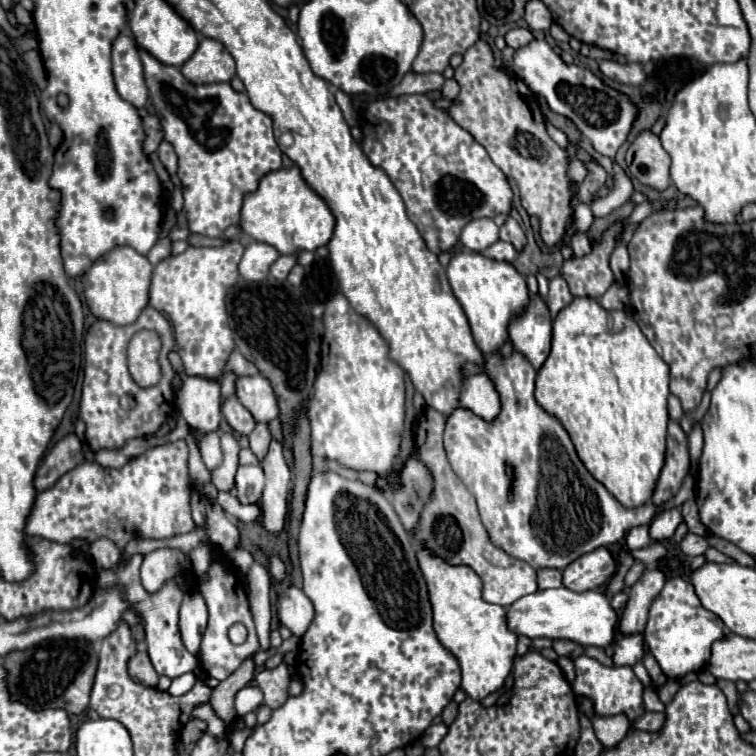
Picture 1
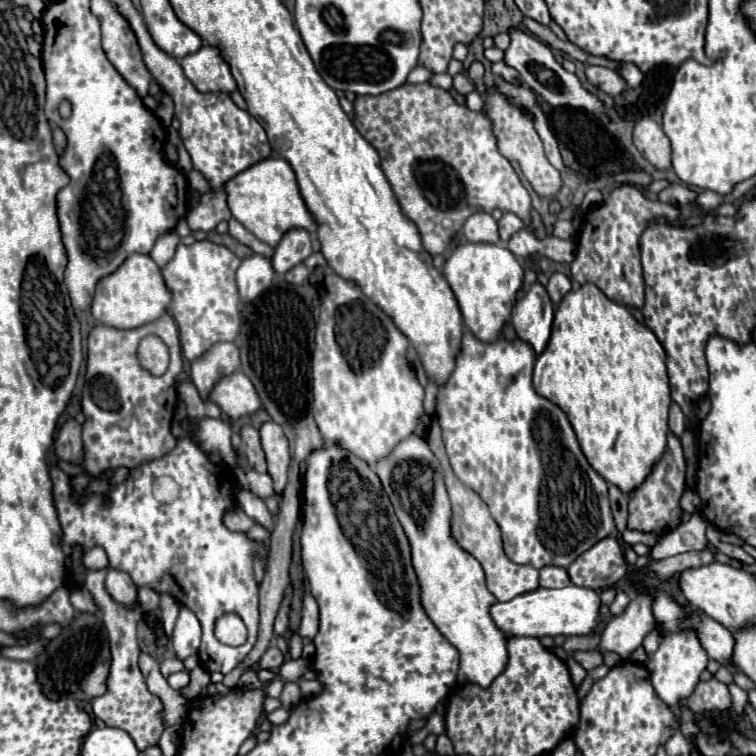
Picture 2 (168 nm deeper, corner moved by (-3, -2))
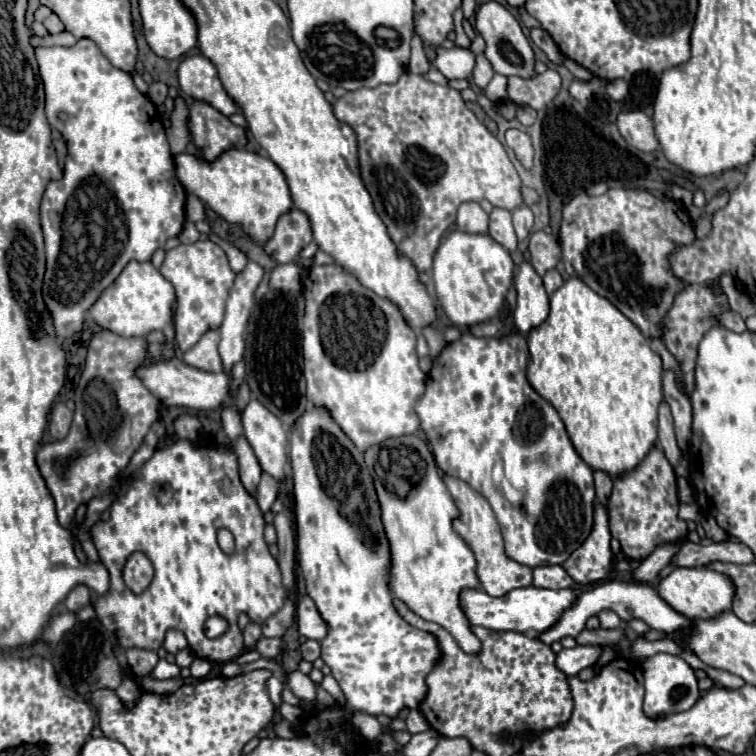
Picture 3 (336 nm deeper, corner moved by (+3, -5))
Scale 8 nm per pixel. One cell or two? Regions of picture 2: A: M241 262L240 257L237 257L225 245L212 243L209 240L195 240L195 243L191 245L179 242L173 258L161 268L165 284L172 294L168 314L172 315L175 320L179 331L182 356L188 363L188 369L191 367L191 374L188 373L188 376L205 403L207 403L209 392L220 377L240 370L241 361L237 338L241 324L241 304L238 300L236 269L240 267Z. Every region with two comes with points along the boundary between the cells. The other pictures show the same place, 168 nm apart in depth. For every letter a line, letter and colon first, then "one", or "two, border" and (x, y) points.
A: two, border (236, 341), (217, 341), (188, 363)

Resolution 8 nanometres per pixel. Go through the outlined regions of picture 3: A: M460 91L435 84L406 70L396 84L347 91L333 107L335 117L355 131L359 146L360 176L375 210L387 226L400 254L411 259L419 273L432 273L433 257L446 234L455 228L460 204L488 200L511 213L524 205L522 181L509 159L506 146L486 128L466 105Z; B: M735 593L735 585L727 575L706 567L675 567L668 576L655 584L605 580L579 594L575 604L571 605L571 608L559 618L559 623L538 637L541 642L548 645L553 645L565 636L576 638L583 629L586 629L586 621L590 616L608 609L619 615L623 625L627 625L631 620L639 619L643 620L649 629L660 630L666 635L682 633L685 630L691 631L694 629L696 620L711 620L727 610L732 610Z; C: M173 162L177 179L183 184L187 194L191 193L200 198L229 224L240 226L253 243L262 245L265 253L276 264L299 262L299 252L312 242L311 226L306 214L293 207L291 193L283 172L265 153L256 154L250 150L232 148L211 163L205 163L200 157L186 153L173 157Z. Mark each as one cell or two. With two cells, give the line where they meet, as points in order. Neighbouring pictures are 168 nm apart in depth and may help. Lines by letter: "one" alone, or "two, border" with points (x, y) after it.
A: one
B: two, border (655, 584), (656, 591), (671, 606), (694, 621)
C: two, border (293, 208), (285, 212), (277, 220), (272, 235), (262, 245)

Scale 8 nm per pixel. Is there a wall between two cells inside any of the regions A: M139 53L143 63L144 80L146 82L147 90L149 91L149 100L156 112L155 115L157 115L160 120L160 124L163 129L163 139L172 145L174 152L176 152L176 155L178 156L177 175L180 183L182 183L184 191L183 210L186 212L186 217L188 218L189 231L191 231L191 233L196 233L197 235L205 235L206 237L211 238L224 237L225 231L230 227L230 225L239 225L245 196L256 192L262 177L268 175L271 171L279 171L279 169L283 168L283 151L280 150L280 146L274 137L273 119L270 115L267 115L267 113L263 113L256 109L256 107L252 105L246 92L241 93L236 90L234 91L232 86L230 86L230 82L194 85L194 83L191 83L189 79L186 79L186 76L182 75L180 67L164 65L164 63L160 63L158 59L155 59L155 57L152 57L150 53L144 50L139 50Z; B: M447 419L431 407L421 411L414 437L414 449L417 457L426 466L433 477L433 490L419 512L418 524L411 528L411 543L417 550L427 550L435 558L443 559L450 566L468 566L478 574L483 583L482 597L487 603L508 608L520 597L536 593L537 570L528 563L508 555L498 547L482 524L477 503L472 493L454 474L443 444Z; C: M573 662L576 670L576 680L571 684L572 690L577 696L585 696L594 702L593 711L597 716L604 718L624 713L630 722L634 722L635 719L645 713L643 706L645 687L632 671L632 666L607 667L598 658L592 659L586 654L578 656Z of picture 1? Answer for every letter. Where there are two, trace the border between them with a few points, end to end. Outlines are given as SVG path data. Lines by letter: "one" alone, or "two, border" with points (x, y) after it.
A: one
B: one
C: one

